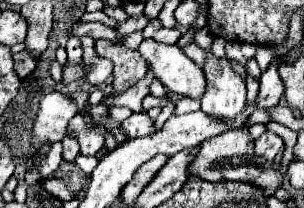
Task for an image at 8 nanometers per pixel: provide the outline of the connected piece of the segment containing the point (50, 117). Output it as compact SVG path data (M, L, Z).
M52 91L42 97L40 111L34 119L34 139L32 149L28 151L28 159L36 153L36 145L42 141L62 141L68 129L70 119L78 113L76 103L70 95L62 91Z

